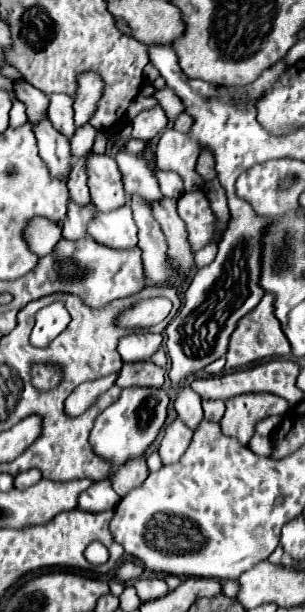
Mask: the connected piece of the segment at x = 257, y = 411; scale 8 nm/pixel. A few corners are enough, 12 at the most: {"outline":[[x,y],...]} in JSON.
{"outline":[[274,394],[226,400],[220,428],[246,446],[260,420],[282,416]]}

